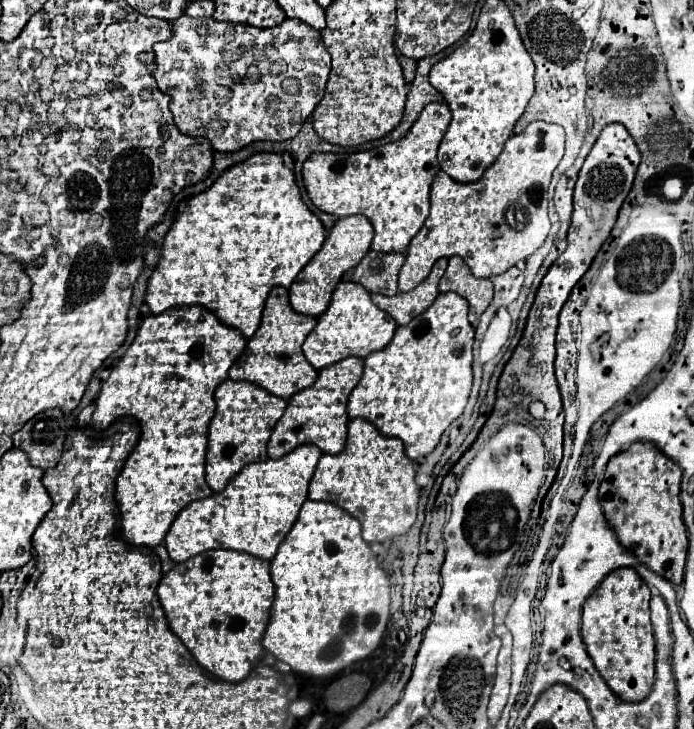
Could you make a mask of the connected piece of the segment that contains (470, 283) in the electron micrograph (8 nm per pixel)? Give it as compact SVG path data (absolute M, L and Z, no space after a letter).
M451 257L445 275L441 277L439 291L455 291L469 303L469 323L475 327L481 313L493 299L493 283L489 279L477 279L461 257Z

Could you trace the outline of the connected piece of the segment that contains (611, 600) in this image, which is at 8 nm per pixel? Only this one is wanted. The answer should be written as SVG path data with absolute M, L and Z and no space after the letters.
M615 569L589 595L583 607L581 635L589 657L609 689L623 701L643 701L655 675L655 641L649 619L649 587L635 569Z

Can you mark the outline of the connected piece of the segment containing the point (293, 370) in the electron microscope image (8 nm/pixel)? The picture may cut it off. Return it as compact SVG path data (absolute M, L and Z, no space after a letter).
M273 287L265 301L261 325L247 341L247 347L243 349L239 359L229 369L229 377L235 381L251 381L281 399L289 399L297 391L313 385L313 381L317 379L317 371L303 357L301 345L313 331L315 321L315 317L301 315L291 309L285 287Z

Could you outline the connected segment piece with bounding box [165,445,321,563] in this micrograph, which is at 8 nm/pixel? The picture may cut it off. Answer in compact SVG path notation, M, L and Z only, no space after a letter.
M299 445L293 453L281 459L267 459L245 465L221 493L193 501L185 507L165 535L165 547L175 563L187 561L209 549L237 549L253 557L271 561L293 527L301 505L307 501L309 481L321 449L313 445Z

